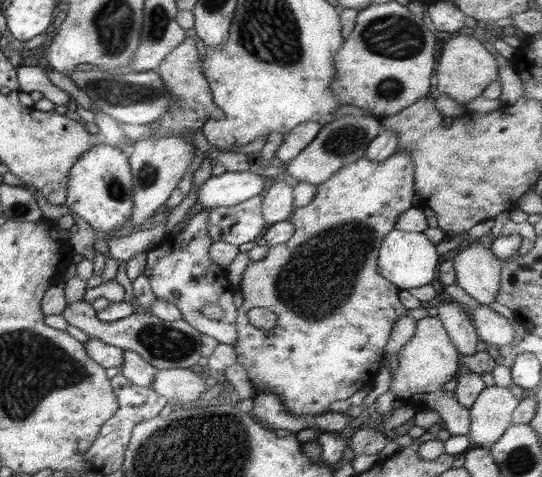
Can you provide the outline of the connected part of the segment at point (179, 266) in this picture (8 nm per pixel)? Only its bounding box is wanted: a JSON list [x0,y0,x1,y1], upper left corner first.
[143,210,237,345]

